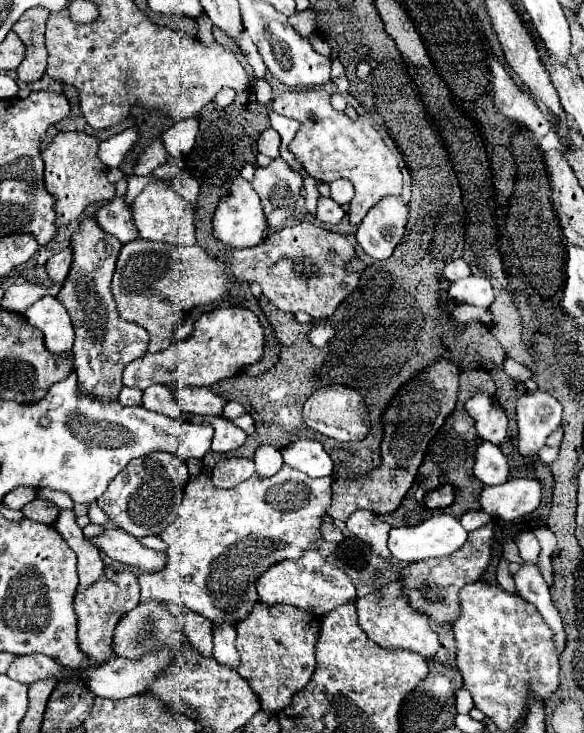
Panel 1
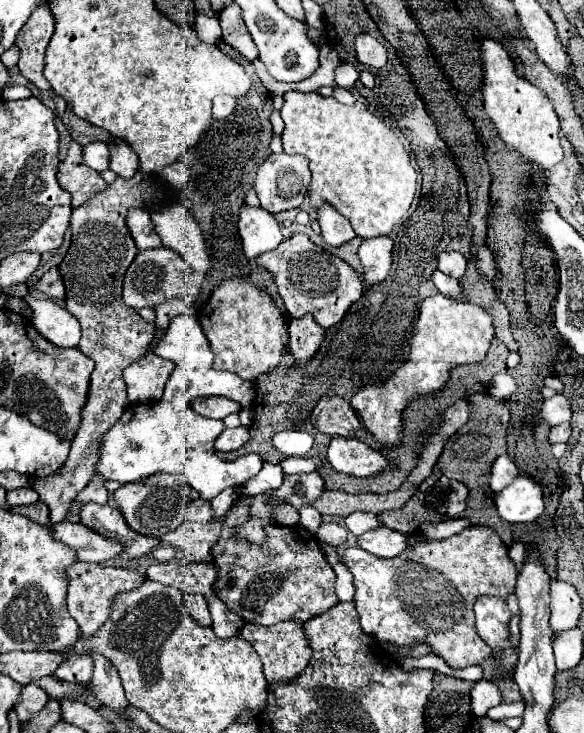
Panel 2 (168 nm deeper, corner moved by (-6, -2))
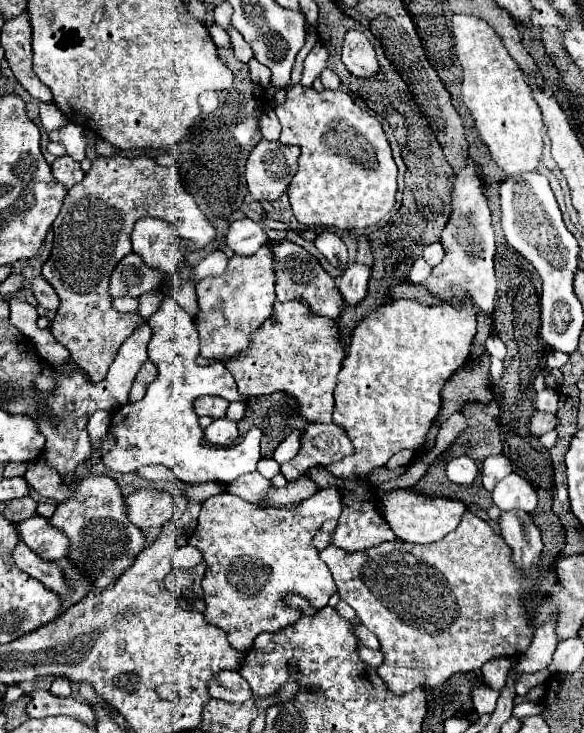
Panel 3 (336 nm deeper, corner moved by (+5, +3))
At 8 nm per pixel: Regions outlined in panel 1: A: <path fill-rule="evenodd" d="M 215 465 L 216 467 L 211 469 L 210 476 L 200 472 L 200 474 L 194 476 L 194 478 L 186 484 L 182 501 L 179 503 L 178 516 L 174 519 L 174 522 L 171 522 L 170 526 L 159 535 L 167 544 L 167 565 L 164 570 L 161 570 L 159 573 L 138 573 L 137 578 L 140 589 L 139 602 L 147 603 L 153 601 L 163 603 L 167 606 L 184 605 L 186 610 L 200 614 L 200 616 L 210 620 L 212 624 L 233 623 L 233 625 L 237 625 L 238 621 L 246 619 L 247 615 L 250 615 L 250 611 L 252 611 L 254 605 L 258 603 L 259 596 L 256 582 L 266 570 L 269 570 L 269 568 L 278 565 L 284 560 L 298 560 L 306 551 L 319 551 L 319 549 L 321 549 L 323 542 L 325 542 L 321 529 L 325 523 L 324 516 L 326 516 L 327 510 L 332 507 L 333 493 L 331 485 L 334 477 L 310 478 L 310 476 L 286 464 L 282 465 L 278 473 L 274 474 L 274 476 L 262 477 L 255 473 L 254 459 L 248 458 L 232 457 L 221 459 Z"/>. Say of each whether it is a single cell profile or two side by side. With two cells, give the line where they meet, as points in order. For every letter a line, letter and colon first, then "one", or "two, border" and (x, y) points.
A: two, border (255, 473), (229, 488), (217, 487), (211, 481), (210, 475)

